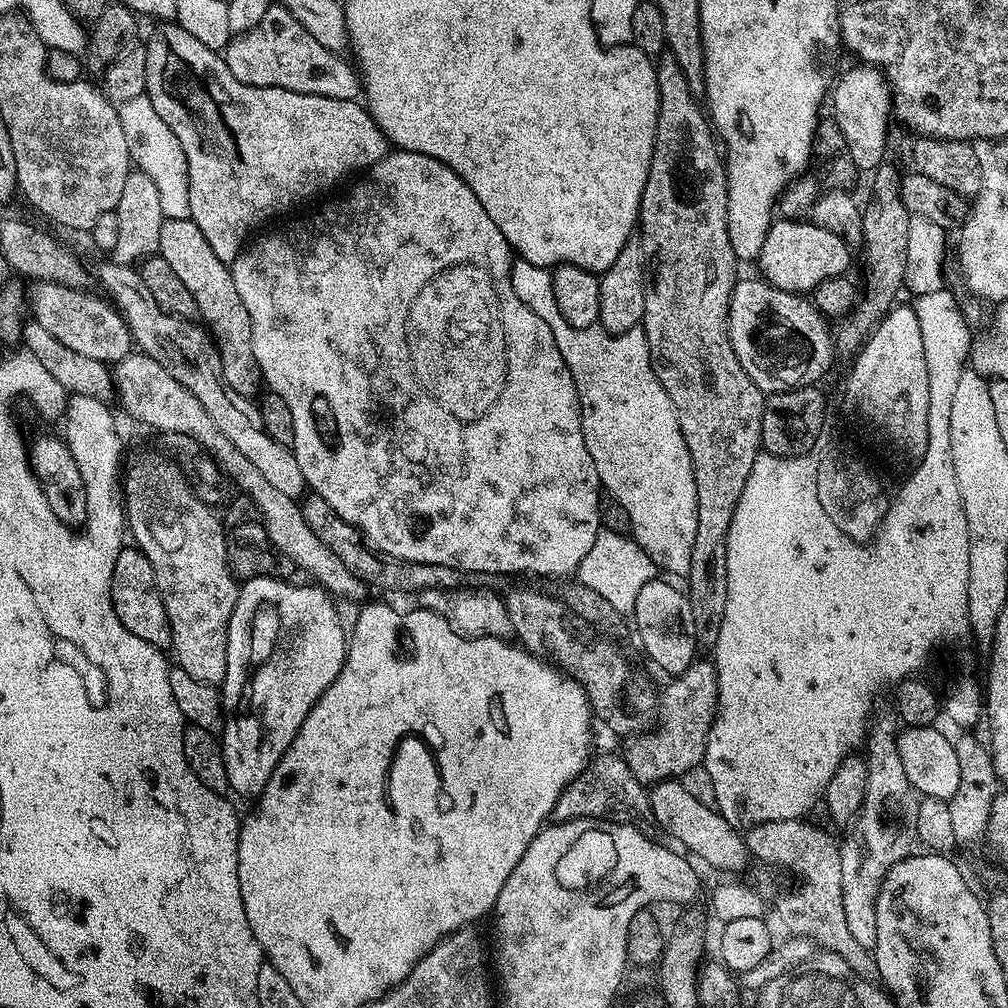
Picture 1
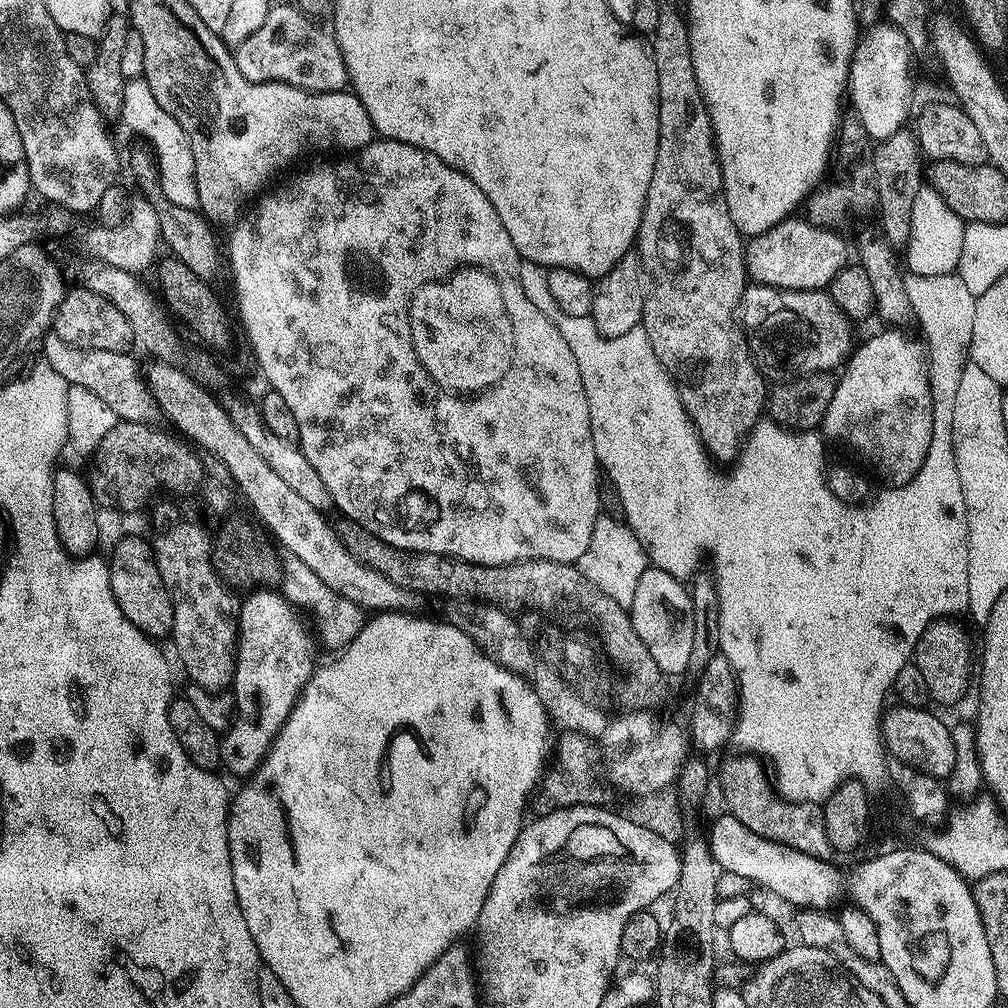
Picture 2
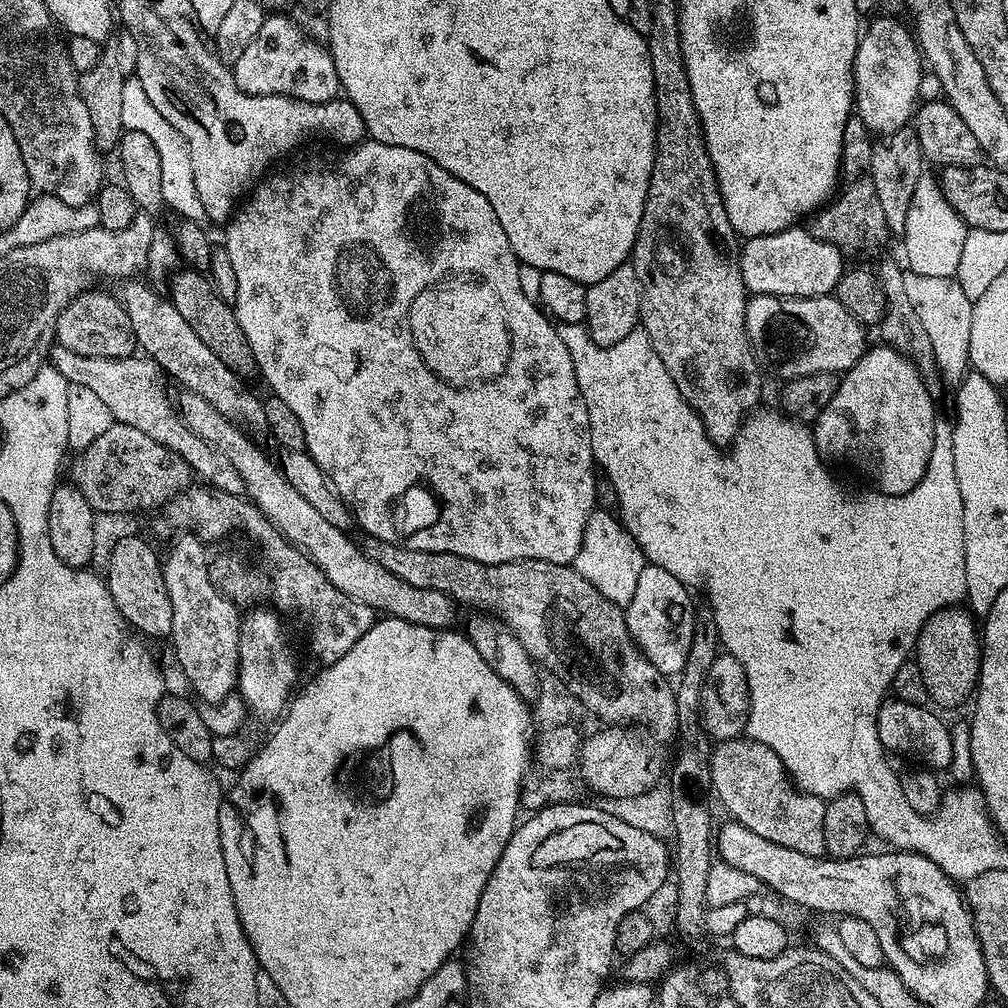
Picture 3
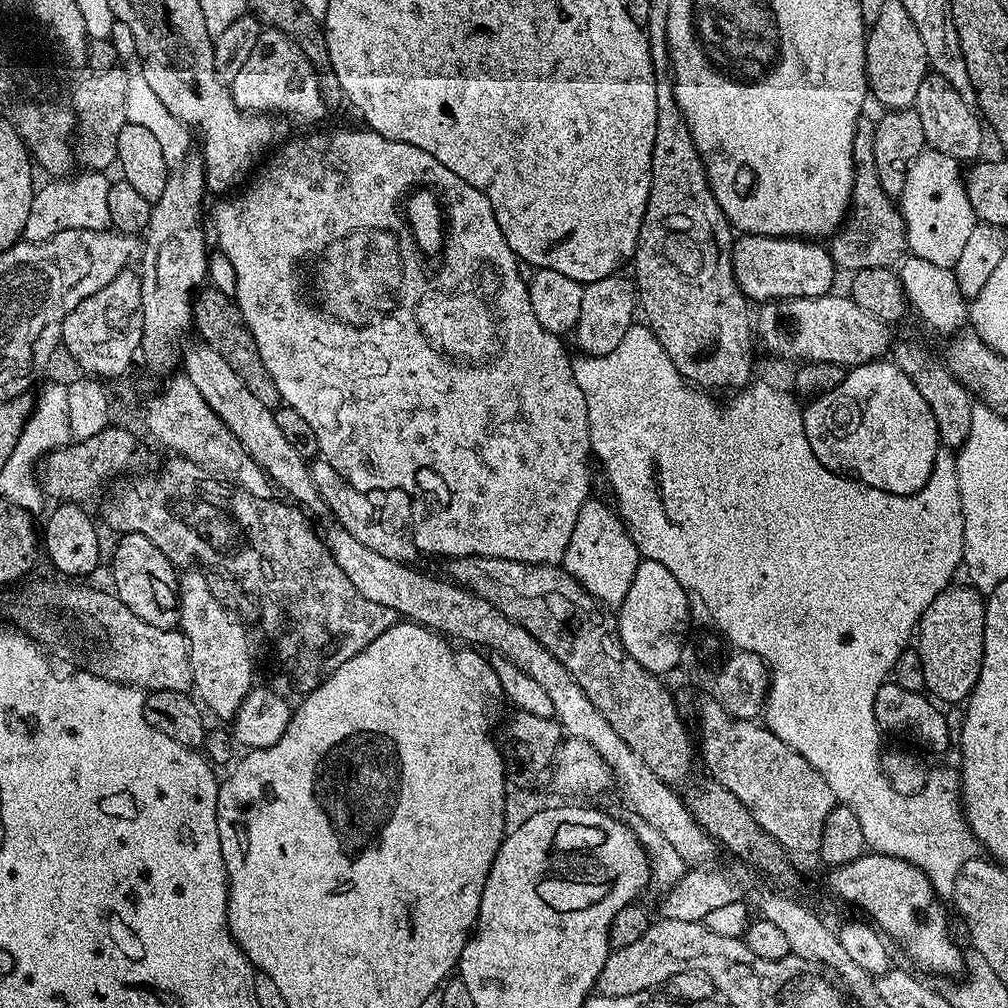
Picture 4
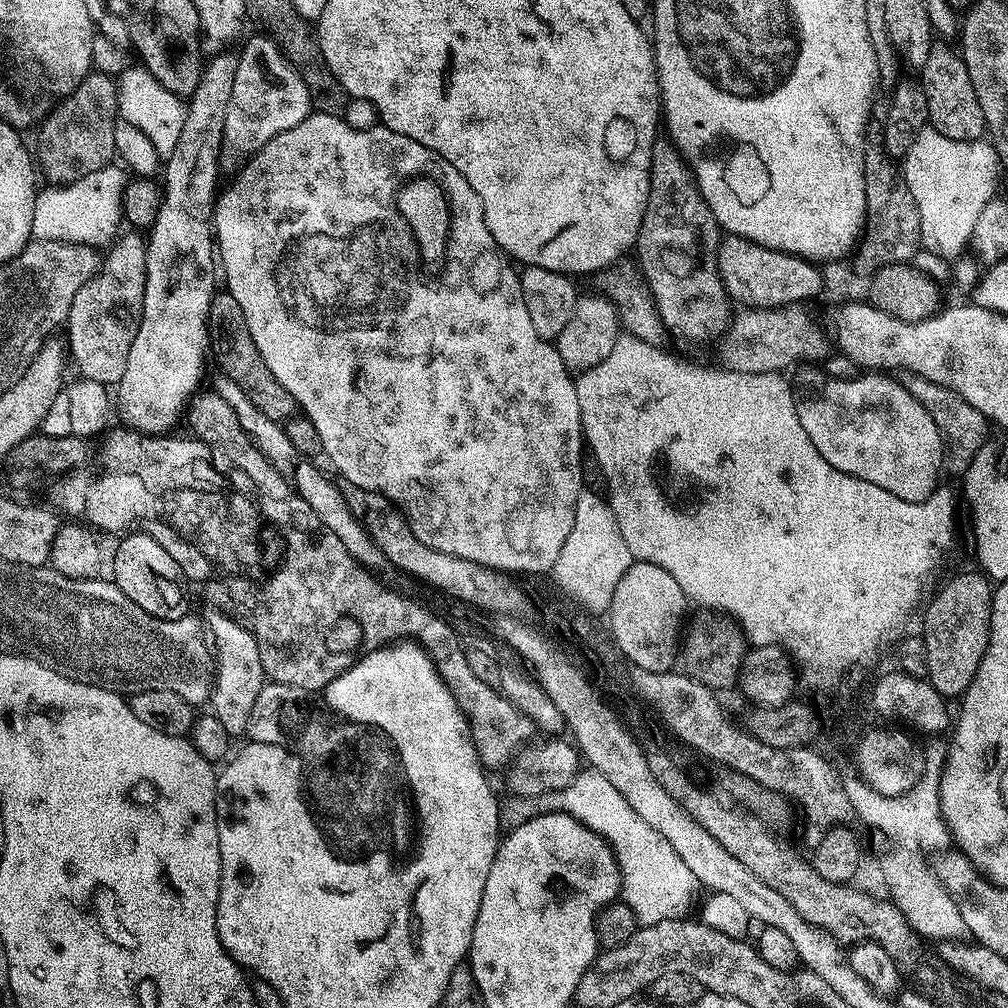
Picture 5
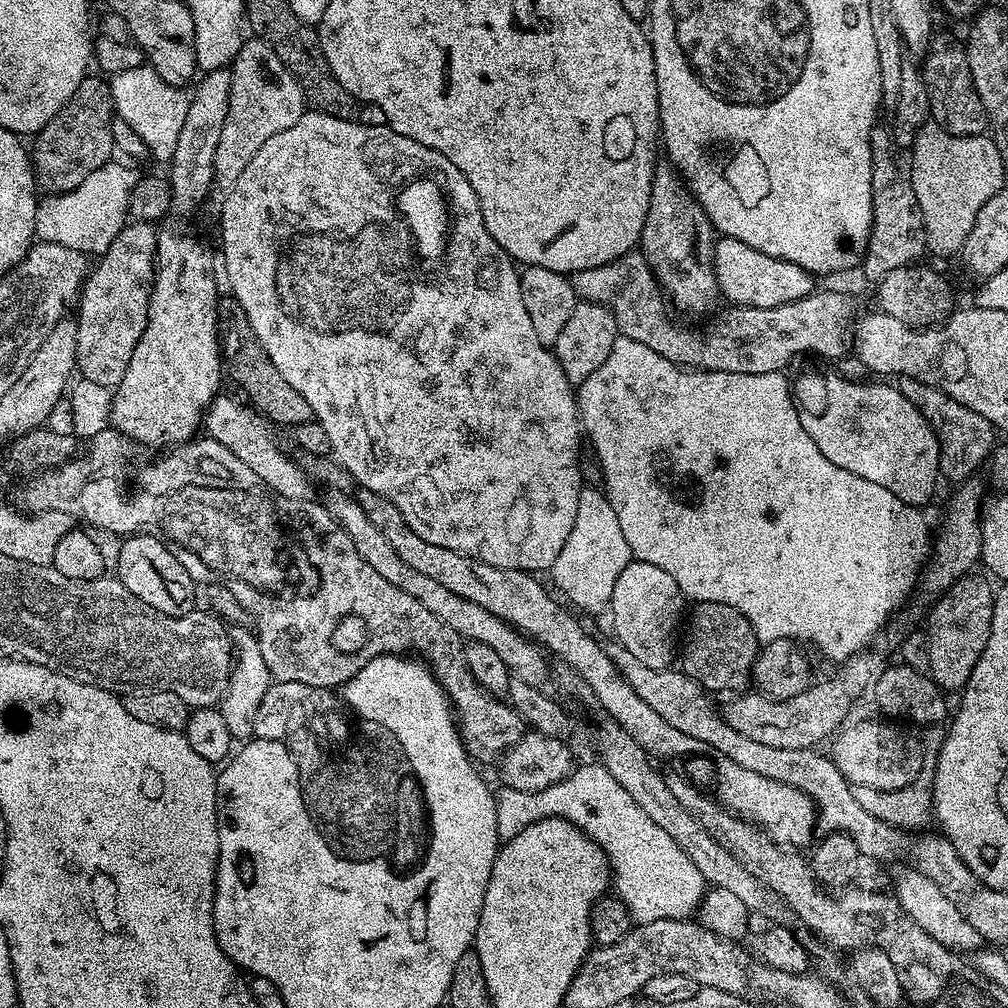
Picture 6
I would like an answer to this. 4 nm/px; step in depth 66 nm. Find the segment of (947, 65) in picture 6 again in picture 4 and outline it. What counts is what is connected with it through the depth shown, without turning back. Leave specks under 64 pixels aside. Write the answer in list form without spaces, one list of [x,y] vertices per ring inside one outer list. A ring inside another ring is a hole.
[[[935,74],[925,76],[922,86],[918,86],[914,110],[922,118],[922,134],[927,147],[961,162],[972,162],[979,157],[976,155],[984,144],[986,128],[974,111],[973,105],[968,103],[965,96],[958,94],[958,90],[954,90],[954,86],[946,82],[946,78]]]

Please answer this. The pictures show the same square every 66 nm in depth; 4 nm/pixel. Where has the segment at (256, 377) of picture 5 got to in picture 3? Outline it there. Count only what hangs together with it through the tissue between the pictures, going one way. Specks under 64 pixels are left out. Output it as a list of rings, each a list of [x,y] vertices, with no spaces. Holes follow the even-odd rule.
[[[181,271],[175,277],[177,280],[172,284],[171,304],[178,310],[178,314],[182,314],[182,318],[186,318],[186,322],[190,322],[190,330],[194,330],[194,334],[198,334],[198,338],[202,338],[202,342],[206,342],[206,346],[210,346],[210,350],[214,350],[214,354],[218,354],[218,358],[222,358],[222,362],[230,366],[230,370],[234,370],[241,378],[248,378],[251,372],[257,371],[256,359],[250,350],[250,342],[238,322],[233,305],[229,301],[227,304],[212,289],[212,284],[203,276],[203,271],[188,271],[190,272]]]

